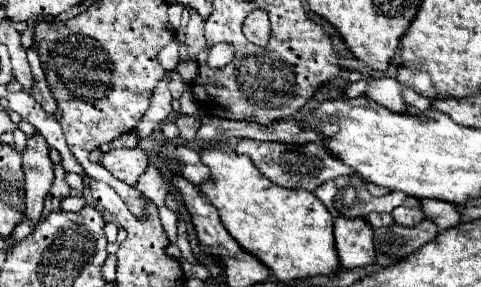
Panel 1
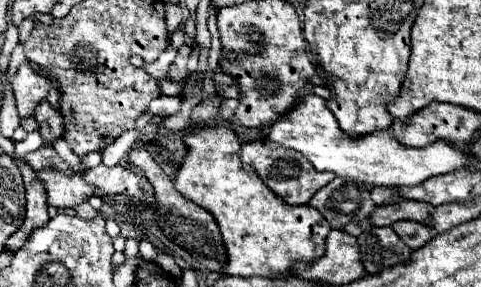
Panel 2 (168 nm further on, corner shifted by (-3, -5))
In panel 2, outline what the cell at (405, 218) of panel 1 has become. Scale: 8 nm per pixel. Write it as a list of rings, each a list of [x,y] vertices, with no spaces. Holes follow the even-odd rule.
[[[395,221],[391,227],[407,245],[411,245],[411,249],[419,249],[431,239],[431,229],[419,221]]]

